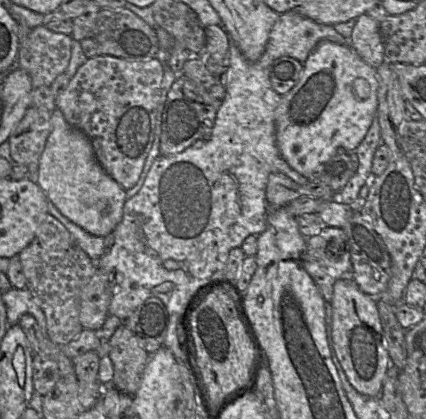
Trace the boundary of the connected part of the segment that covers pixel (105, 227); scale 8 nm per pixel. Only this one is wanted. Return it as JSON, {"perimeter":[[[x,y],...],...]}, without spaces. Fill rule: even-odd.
{"perimeter":[[[57,108],[51,113],[51,131],[38,162],[36,183],[63,216],[92,235],[105,237],[122,220],[126,191],[99,164],[89,138],[71,127]]]}

